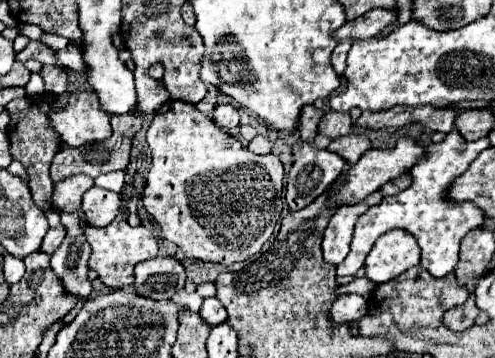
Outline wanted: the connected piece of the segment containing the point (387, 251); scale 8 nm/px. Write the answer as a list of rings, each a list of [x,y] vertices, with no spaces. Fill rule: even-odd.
[[[390,230],[382,234],[366,258],[366,276],[374,284],[384,284],[420,264],[420,248],[412,234]]]

